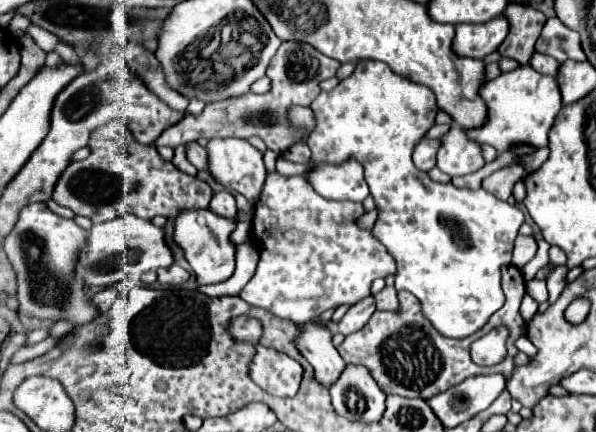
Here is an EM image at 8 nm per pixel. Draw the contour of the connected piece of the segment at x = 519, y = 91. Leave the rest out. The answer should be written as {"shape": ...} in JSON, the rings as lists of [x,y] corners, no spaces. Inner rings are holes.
{"shape":[[[516,67],[510,73],[500,73],[496,79],[480,87],[480,97],[488,107],[488,125],[492,125],[492,147],[498,153],[514,145],[530,145],[534,149],[548,145],[548,131],[562,109],[562,97],[556,77],[542,75],[532,67]]]}

